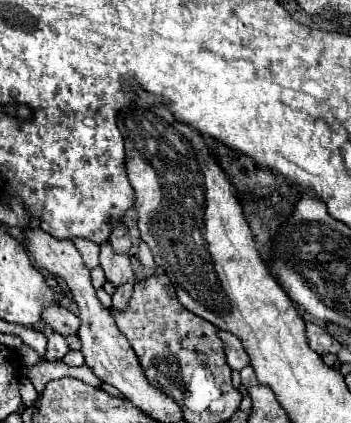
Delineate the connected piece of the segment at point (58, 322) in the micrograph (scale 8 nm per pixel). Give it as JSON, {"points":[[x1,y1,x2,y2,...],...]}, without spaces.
{"points":[[50,304,46,306,46,310,42,310,42,318,46,324,52,326,54,332,68,336,68,334,76,334,80,328,80,320,78,316,74,316,70,310,66,310,60,304]]}

